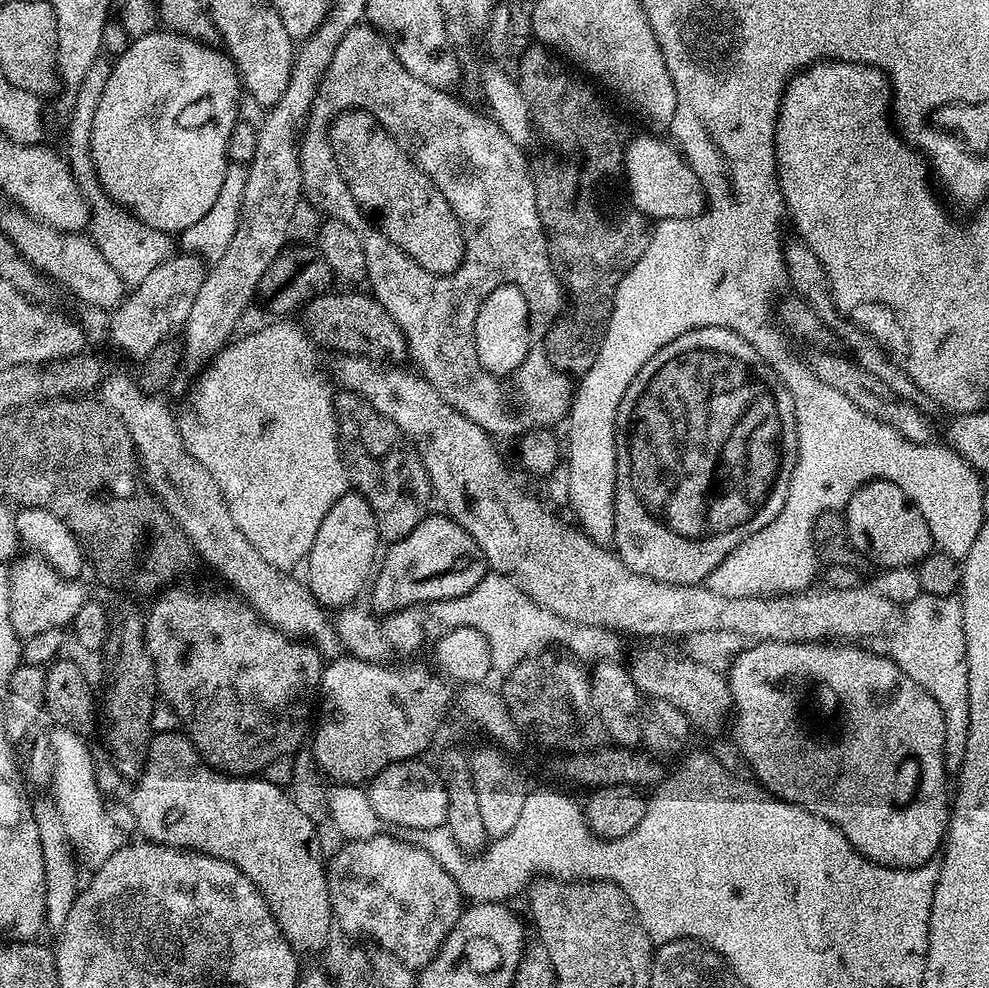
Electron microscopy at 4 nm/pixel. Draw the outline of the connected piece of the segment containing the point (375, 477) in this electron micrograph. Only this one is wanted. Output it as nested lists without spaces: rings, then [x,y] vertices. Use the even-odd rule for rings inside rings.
[[[344,390],[335,397],[336,434],[340,442],[340,459],[348,471],[351,487],[370,502],[374,510],[380,539],[384,542],[400,540],[418,522],[424,519],[426,509],[412,492],[404,492],[402,485],[396,481],[400,472],[400,463],[404,460],[404,443],[406,437],[390,418],[386,418],[370,402],[351,390]]]

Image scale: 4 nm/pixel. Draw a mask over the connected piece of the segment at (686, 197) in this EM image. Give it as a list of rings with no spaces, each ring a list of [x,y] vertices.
[[[650,132],[635,135],[625,145],[624,169],[629,201],[635,210],[652,213],[660,220],[691,219],[706,207],[704,185],[700,183],[696,171],[690,167],[683,153],[661,135]]]

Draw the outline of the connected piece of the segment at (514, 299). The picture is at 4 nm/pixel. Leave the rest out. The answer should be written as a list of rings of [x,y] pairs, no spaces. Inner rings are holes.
[[[499,287],[484,297],[480,308],[474,312],[476,324],[471,325],[471,333],[476,339],[479,365],[493,377],[507,377],[517,367],[529,359],[530,321],[524,299],[514,287]]]

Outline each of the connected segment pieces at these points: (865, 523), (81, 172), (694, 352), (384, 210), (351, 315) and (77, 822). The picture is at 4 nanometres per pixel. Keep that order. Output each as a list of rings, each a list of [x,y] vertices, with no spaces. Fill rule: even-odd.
[[[879,478],[861,484],[848,499],[846,509],[848,543],[861,557],[869,556],[884,568],[915,565],[933,551],[932,535],[926,518],[916,509],[907,494],[889,480]]]
[[[106,58],[96,60],[94,66],[87,72],[86,78],[75,91],[76,100],[72,104],[72,121],[68,124],[68,152],[66,159],[72,168],[82,194],[88,200],[90,209],[90,232],[96,241],[98,250],[106,257],[106,262],[118,270],[122,282],[129,288],[137,288],[153,271],[162,266],[162,262],[172,259],[178,244],[173,233],[146,228],[144,223],[136,219],[126,208],[120,207],[111,196],[105,192],[96,176],[96,167],[92,161],[90,138],[92,137],[92,123],[94,114],[98,110],[98,103],[102,100],[102,93],[106,90],[112,73],[113,63]]]
[[[695,327],[691,332],[683,332],[677,340],[671,340],[666,347],[658,350],[658,354],[654,354],[654,358],[650,358],[650,362],[646,362],[646,366],[642,366],[642,370],[634,378],[634,382],[630,382],[630,386],[626,390],[626,394],[620,400],[620,407],[616,409],[616,490],[615,490],[615,515],[618,517],[619,523],[625,524],[629,528],[628,541],[624,544],[623,555],[628,556],[652,556],[652,560],[648,560],[645,564],[637,563],[635,570],[638,574],[654,578],[658,582],[666,582],[667,584],[699,584],[707,581],[708,576],[713,572],[723,560],[726,554],[730,554],[730,550],[734,550],[746,538],[750,538],[758,530],[762,530],[762,526],[766,526],[775,516],[782,510],[782,506],[788,497],[790,490],[791,475],[794,474],[797,454],[796,441],[796,418],[795,406],[792,400],[792,393],[789,392],[779,375],[772,371],[772,367],[758,355],[752,344],[746,343],[738,333],[734,332],[731,327]],[[668,536],[672,540],[676,540],[676,548],[672,548],[668,552],[668,560],[662,553],[668,548]]]
[[[363,108],[341,112],[328,132],[334,158],[344,172],[350,194],[394,246],[414,258],[433,277],[449,276],[464,260],[463,226],[442,190],[376,117]]]
[[[321,292],[308,301],[303,309],[303,327],[317,345],[338,348],[336,350],[339,353],[367,354],[373,358],[387,358],[392,362],[403,361],[400,359],[406,356],[406,345],[402,330],[375,296],[364,292]]]
[[[72,726],[56,728],[46,737],[48,748],[52,751],[52,782],[50,785],[50,796],[56,801],[58,814],[62,816],[62,823],[66,834],[72,844],[72,851],[77,861],[84,864],[88,870],[100,868],[119,848],[124,847],[126,837],[120,833],[120,828],[116,825],[114,817],[108,813],[108,808],[104,805],[104,796],[100,793],[100,784],[96,781],[96,764],[92,761],[92,752],[88,749],[88,744],[79,736],[77,729]]]

